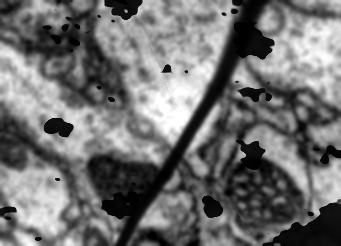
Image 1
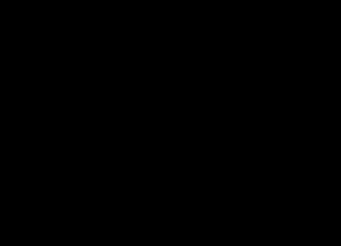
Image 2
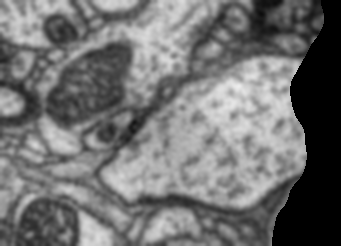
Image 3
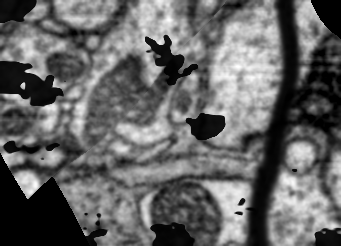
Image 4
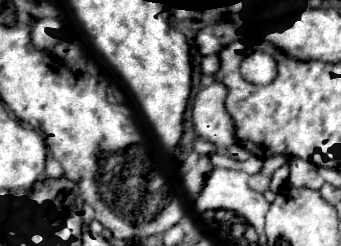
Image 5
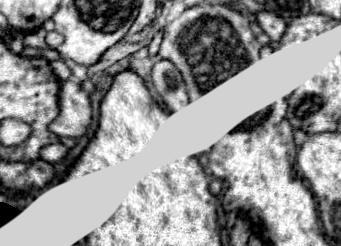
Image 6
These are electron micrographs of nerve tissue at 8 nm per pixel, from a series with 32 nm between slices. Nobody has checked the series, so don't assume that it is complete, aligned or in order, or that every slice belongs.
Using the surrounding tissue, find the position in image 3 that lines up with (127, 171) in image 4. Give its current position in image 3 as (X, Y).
(26, 164)

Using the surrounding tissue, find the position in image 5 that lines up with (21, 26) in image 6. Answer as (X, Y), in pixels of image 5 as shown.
(293, 184)

